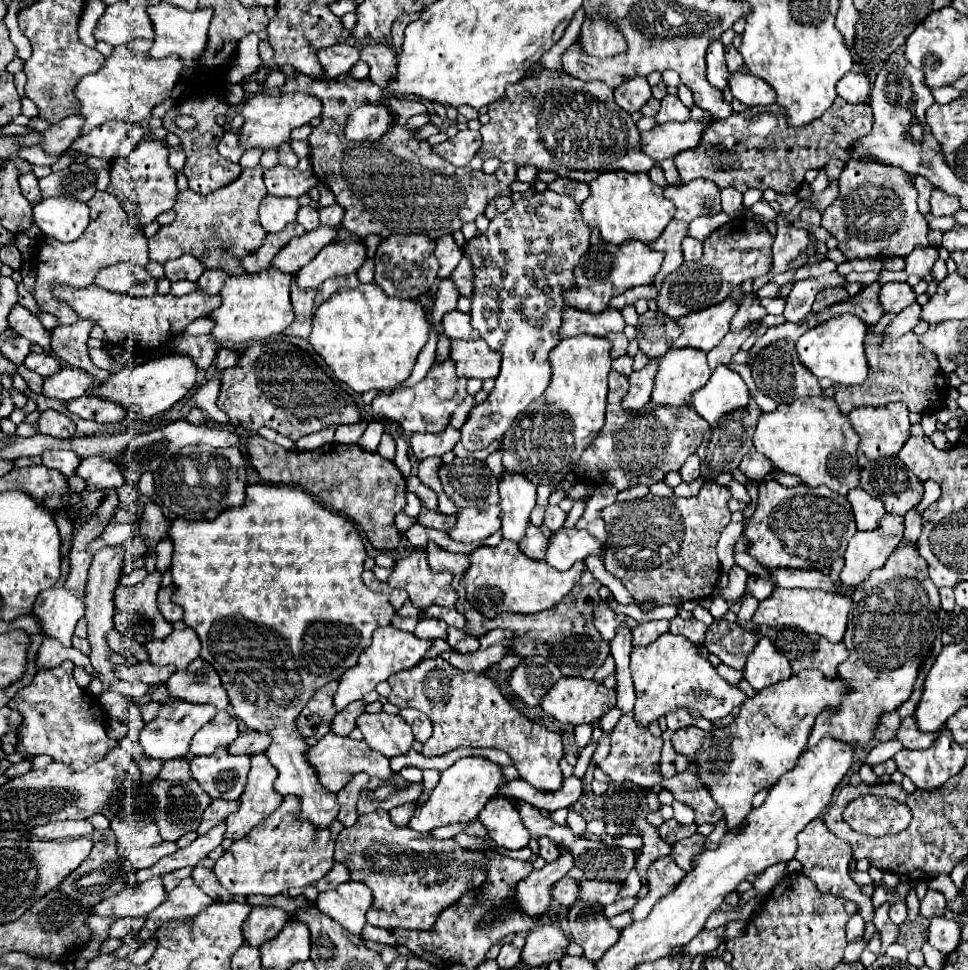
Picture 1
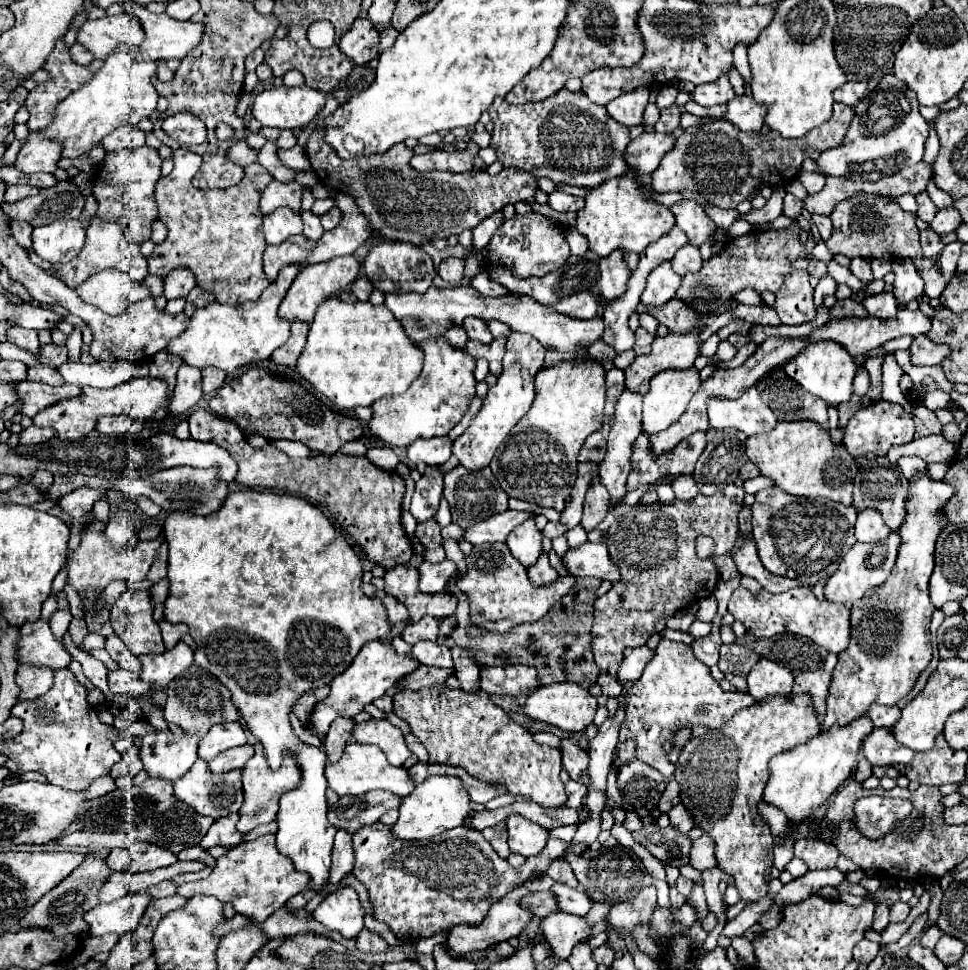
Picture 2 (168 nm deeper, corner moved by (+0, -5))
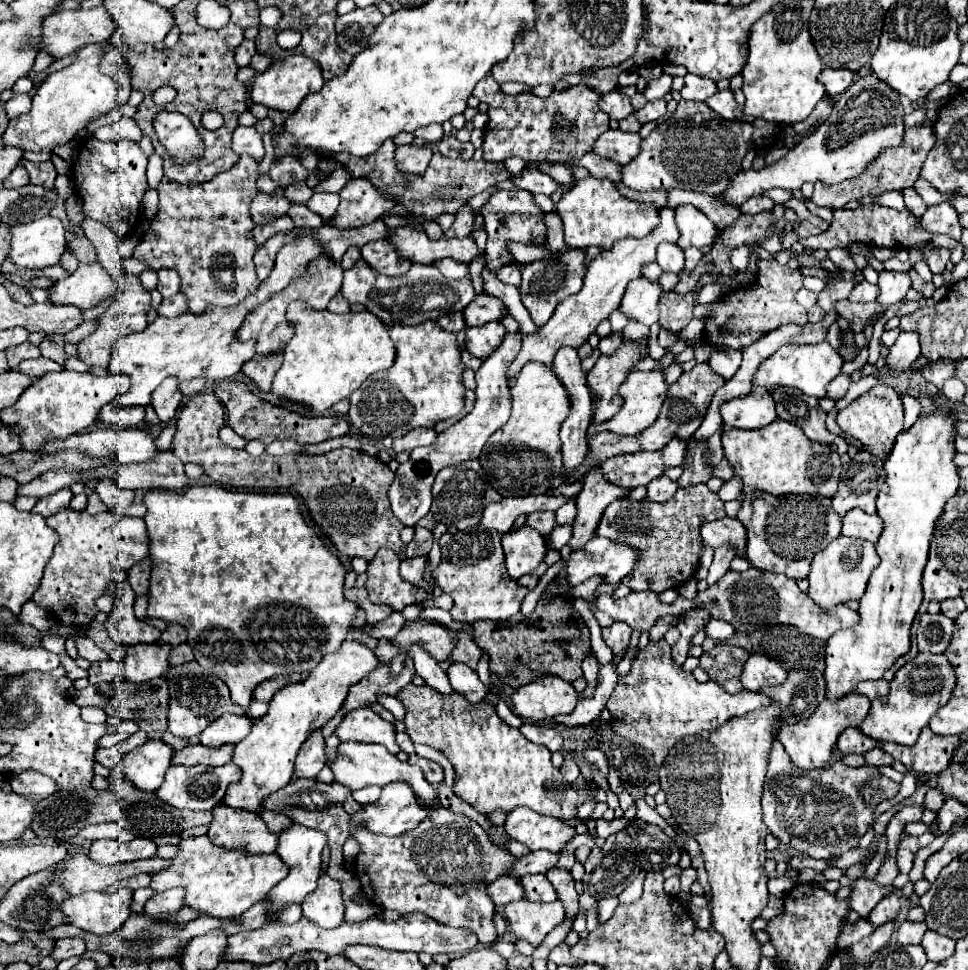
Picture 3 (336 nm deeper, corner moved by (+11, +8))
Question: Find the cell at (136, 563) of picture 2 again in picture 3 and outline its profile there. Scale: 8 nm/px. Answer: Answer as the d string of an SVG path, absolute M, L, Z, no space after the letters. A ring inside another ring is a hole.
M64 509L48 517L46 523L60 535L60 541L56 543L54 555L44 569L40 589L36 589L32 599L48 609L54 619L74 627L86 627L98 611L94 601L104 593L104 587L112 575L120 569L130 569L148 555L150 539L146 523L144 519L118 517L110 511L88 515L86 511L74 509ZM90 517L96 519L90 523Z

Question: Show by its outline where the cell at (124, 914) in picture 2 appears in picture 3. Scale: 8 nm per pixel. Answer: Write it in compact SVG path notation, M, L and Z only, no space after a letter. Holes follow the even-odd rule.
M122 887L114 893L82 893L64 901L62 909L68 915L70 925L94 933L114 933L131 914L132 891Z

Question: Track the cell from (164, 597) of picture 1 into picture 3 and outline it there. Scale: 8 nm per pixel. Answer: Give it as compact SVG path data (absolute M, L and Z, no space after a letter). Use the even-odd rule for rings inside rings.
M170 623L166 631L162 631L162 637L160 637L160 643L170 643L170 645L178 645L186 641L186 629L178 623Z

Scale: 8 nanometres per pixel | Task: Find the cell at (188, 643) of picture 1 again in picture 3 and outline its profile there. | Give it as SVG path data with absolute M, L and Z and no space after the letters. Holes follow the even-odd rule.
M136 643L126 647L126 657L122 661L124 673L122 681L146 683L154 677L162 677L168 669L168 655L172 645L166 643Z

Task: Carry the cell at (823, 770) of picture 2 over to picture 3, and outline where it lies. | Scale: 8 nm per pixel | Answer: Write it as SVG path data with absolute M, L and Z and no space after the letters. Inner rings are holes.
M850 693L840 701L824 699L824 703L820 703L816 707L816 711L810 715L810 719L806 719L806 735L810 735L810 737L804 737L804 721L800 721L800 723L794 723L794 731L790 731L790 725L782 725L780 733L778 733L778 741L784 745L786 753L790 755L790 761L796 769L802 769L802 771L824 769L830 763L838 735L844 729L848 729L850 725L858 727L864 721L864 717L868 715L868 711L870 711L870 701L868 701L868 697L864 697L860 693Z

